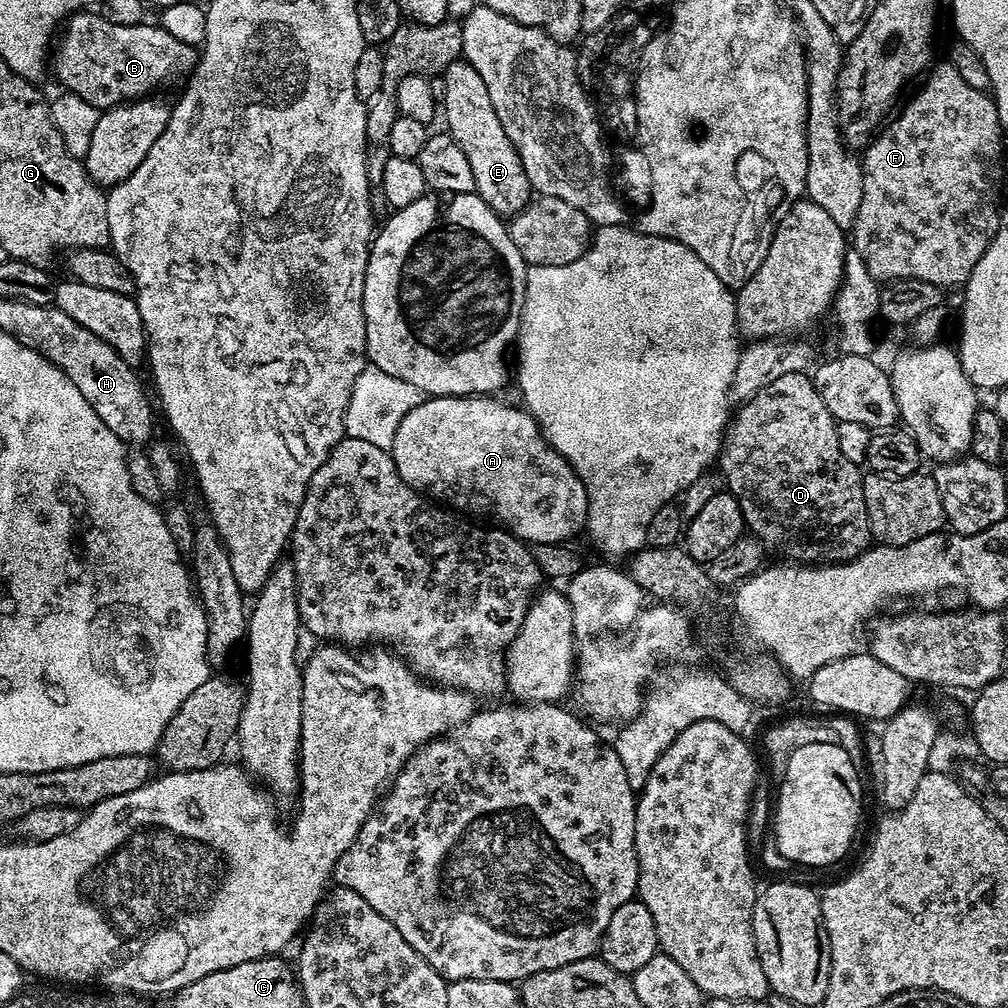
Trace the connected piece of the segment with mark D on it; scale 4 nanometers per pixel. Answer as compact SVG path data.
M807 371L795 372L794 374L782 374L782 378L774 378L774 382L770 382L770 386L766 386L762 390L758 390L758 394L754 394L748 400L743 401L739 405L740 408L735 409L734 415L731 417L730 423L725 427L724 434L722 437L722 443L720 446L720 455L718 457L718 468L720 464L719 475L722 477L724 475L724 480L726 483L727 491L731 492L732 497L738 502L738 506L742 510L744 515L744 523L746 525L747 531L751 533L753 537L760 541L765 549L770 553L777 552L780 558L783 558L788 562L799 562L801 564L842 564L845 560L852 560L855 556L860 556L863 552L867 552L870 545L873 543L872 531L870 530L870 522L868 521L868 515L866 514L866 498L864 497L864 476L862 475L861 465L850 462L850 458L845 458L842 455L842 449L838 447L838 430L836 429L837 420L832 417L830 410L826 410L826 402L822 402L820 397L820 392L816 388L815 379Z

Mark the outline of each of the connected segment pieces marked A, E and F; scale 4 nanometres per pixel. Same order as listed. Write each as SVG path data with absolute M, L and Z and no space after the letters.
M493 395L424 398L420 405L410 408L402 418L390 451L398 474L411 488L433 497L452 495L456 499L457 509L467 506L469 492L485 500L489 510L496 512L497 518L501 520L497 521L513 536L529 545L563 544L571 541L571 536L579 528L581 531L585 527L588 499L583 482L578 479L566 458L562 458L562 454L548 445L529 412L524 408L504 406L496 402Z
M461 58L451 64L446 71L442 73L444 80L444 92L442 88L442 120L446 125L446 131L449 136L462 146L462 154L466 154L470 162L470 171L474 174L474 186L476 195L486 202L486 206L493 208L502 218L511 218L525 208L533 199L534 189L532 183L526 178L526 170L522 166L522 160L518 158L518 152L506 138L506 130L502 130L502 122L498 122L498 114L494 114L494 102L490 102L490 94L486 94L486 82L482 82L482 74L474 70L468 61Z
M949 62L934 68L927 73L928 81L920 93L904 109L901 107L863 149L862 206L850 229L850 244L878 282L921 280L949 290L955 284L967 284L1000 225L1004 152L1000 149L1002 133L996 101L991 95L974 90Z

